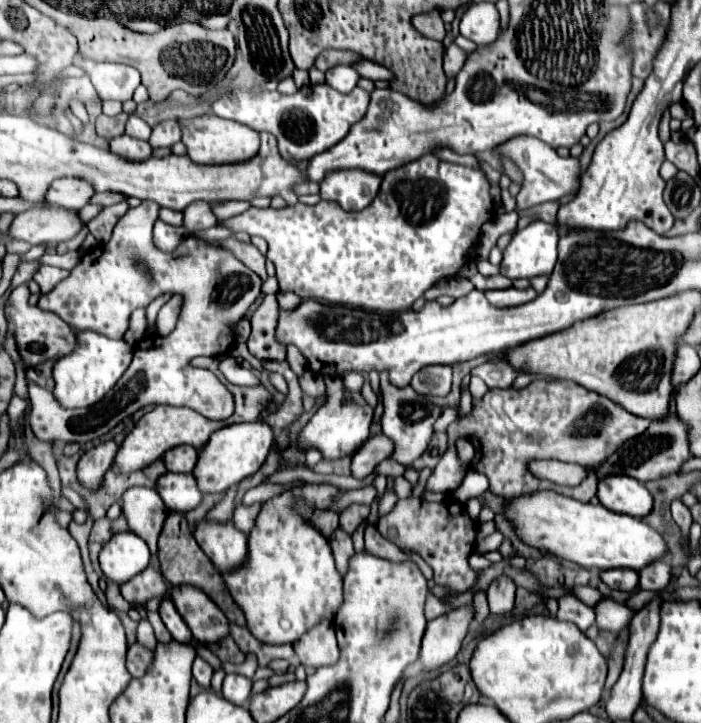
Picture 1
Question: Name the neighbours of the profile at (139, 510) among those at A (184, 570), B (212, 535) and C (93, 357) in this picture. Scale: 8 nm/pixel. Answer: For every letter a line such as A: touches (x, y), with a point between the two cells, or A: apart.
A: touches (157, 540)
B: apart
C: apart

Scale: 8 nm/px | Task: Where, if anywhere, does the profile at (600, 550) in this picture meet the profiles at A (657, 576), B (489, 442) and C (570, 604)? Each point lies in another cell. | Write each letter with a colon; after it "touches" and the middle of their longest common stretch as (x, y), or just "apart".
A: touches (650, 563)
B: touches (553, 491)
C: apart

